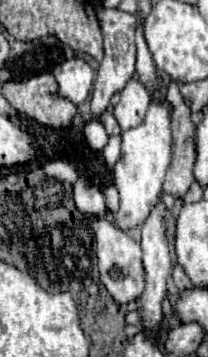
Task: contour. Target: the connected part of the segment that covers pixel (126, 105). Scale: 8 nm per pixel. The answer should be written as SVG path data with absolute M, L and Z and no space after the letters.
M130 80L120 93L120 100L114 106L113 115L122 131L138 126L150 106L150 96L138 80Z

